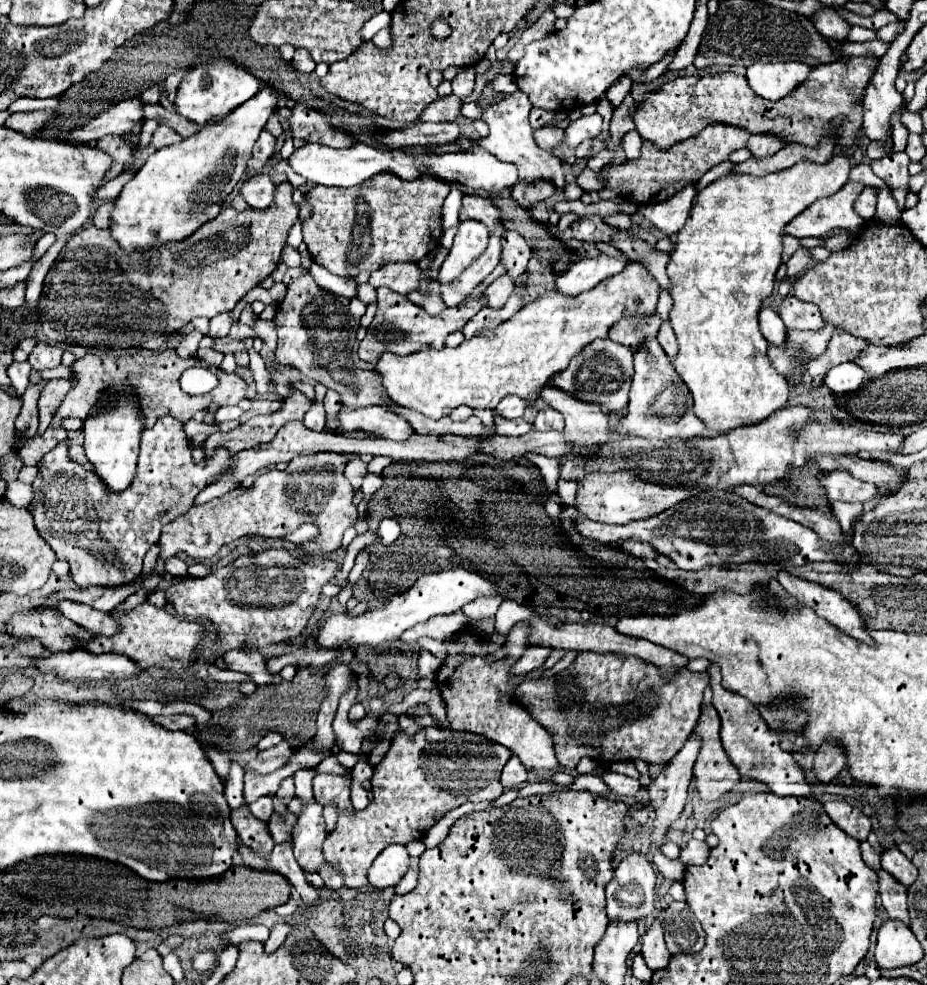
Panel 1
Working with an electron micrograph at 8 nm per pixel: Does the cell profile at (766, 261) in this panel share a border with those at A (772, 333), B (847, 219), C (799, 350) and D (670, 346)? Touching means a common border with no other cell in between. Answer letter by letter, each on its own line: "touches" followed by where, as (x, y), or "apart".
A: touches (759, 325)
B: touches (837, 191)
C: touches (771, 363)
D: touches (675, 338)

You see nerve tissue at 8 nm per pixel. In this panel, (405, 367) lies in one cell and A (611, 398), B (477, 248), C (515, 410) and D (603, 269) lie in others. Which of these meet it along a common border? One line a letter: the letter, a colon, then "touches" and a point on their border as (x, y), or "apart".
A: touches (576, 354)
B: apart
C: touches (513, 394)
D: touches (591, 287)

